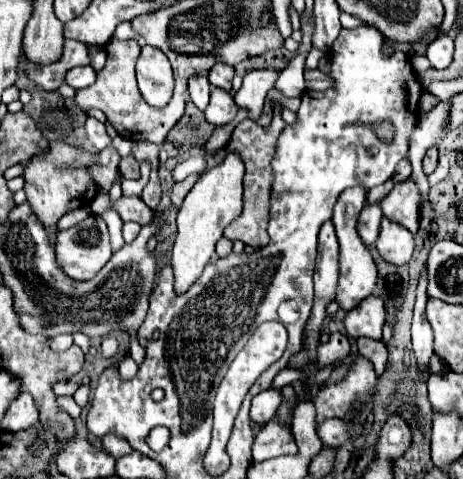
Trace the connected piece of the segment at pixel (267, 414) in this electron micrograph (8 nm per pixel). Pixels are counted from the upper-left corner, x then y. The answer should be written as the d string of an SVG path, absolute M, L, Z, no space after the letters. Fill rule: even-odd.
M275 388L263 390L259 396L251 400L251 420L257 424L267 424L275 416L281 400L283 400L281 390Z

